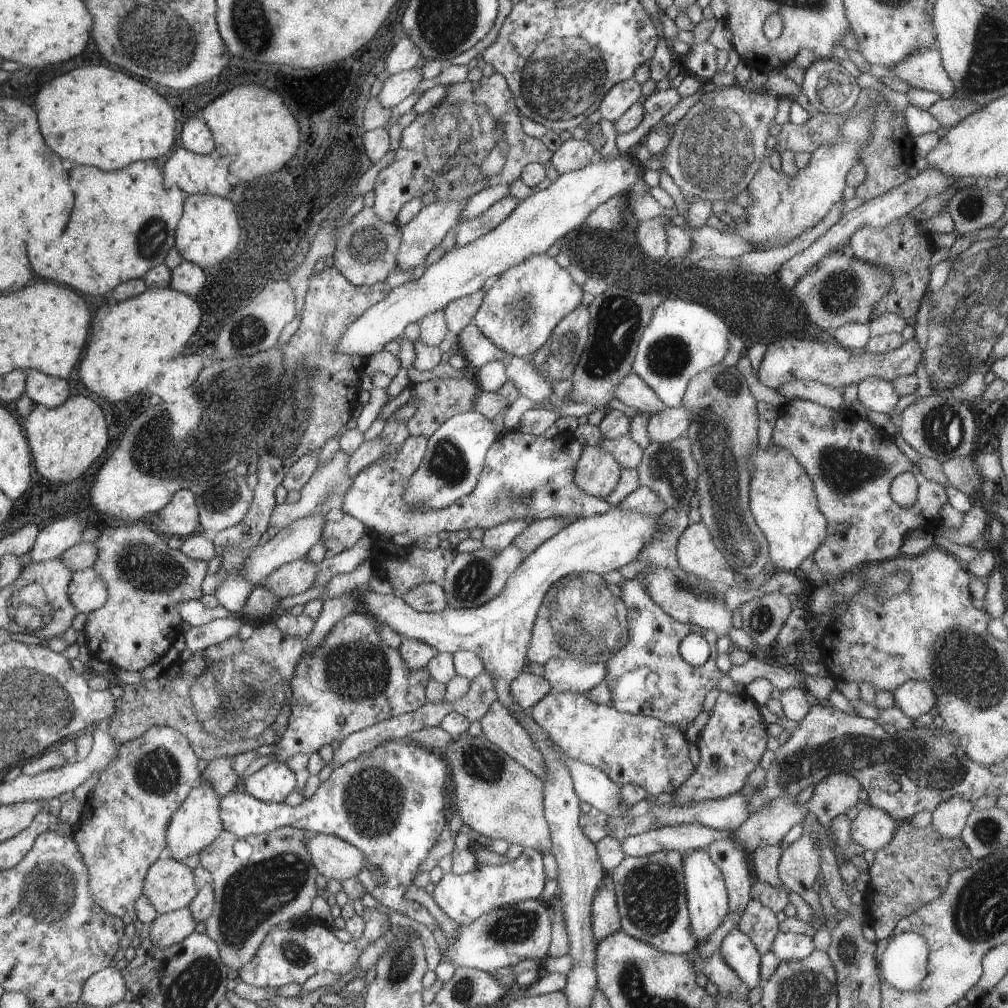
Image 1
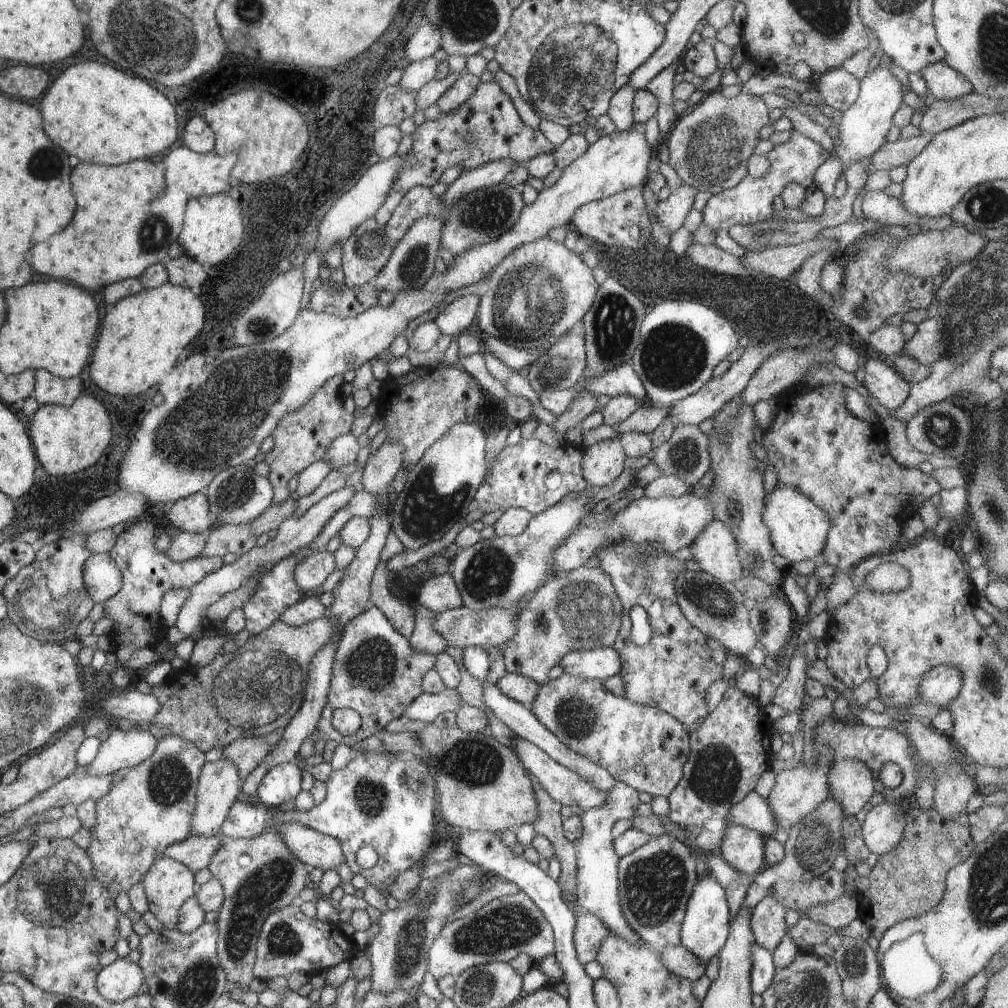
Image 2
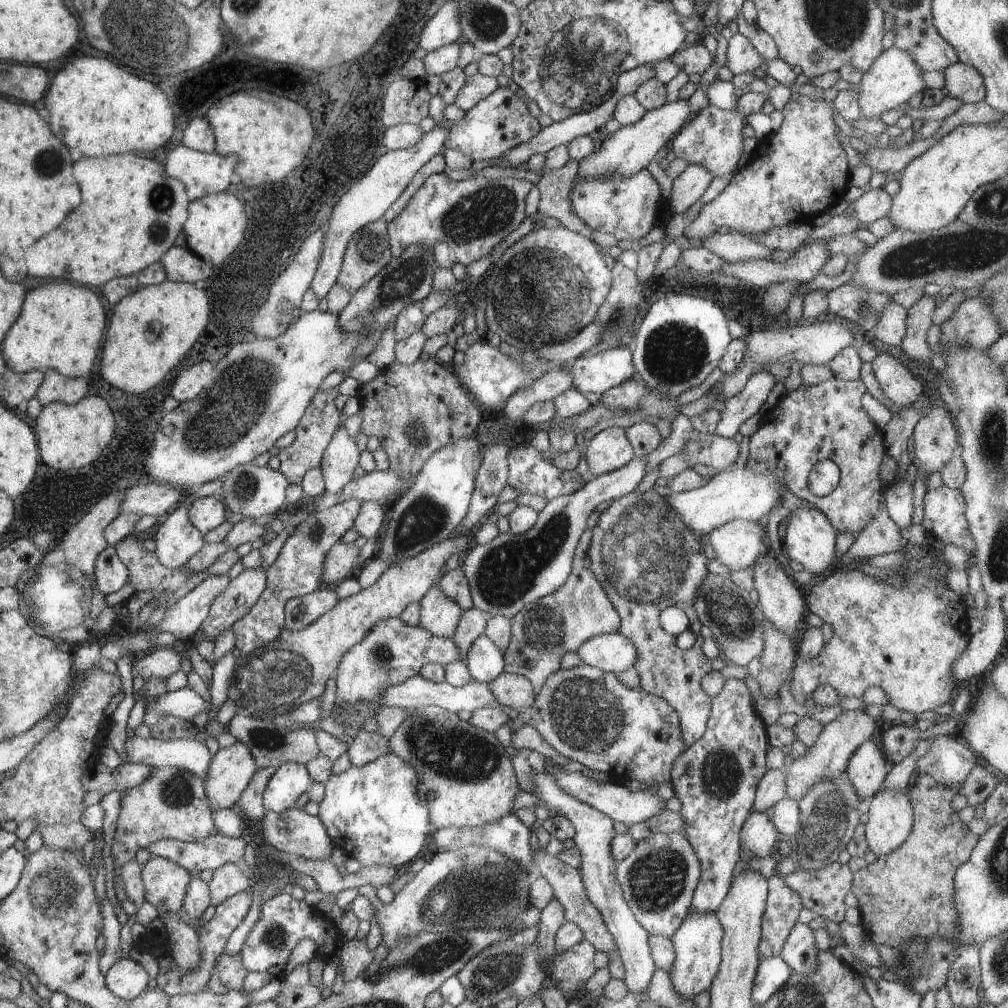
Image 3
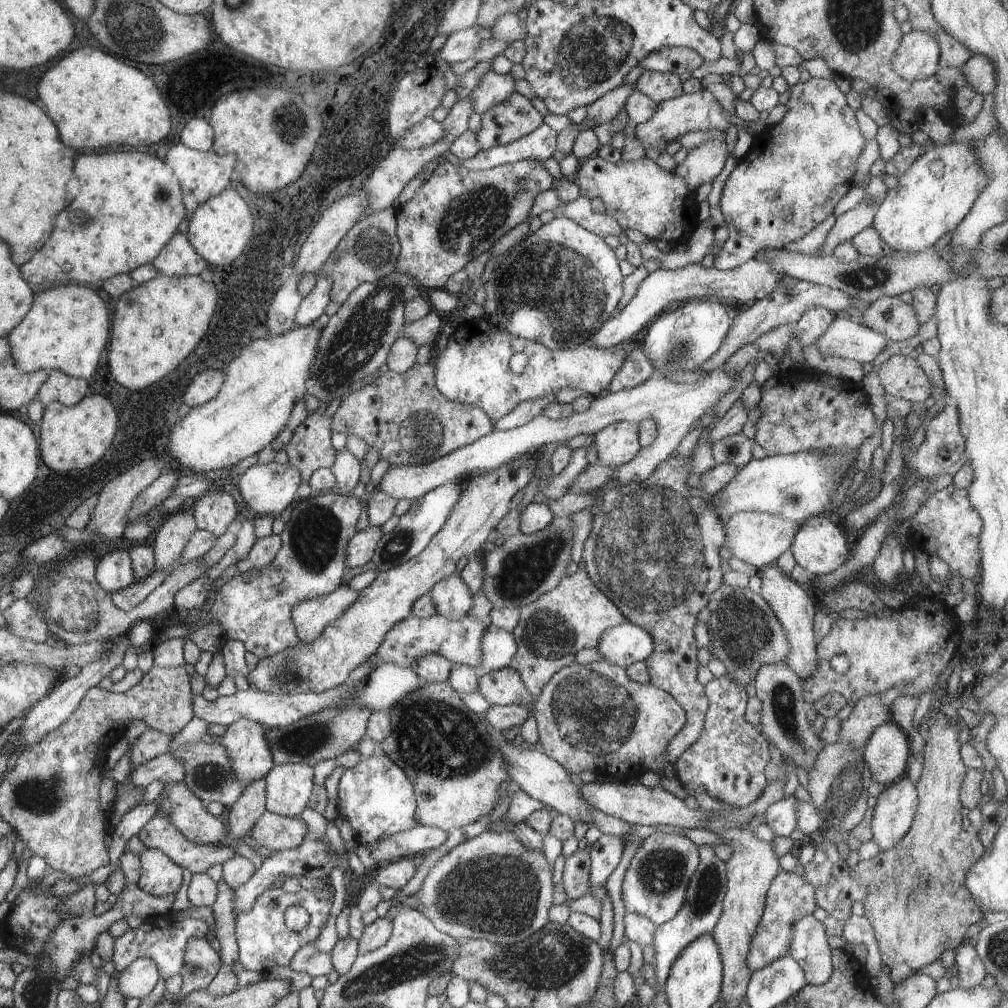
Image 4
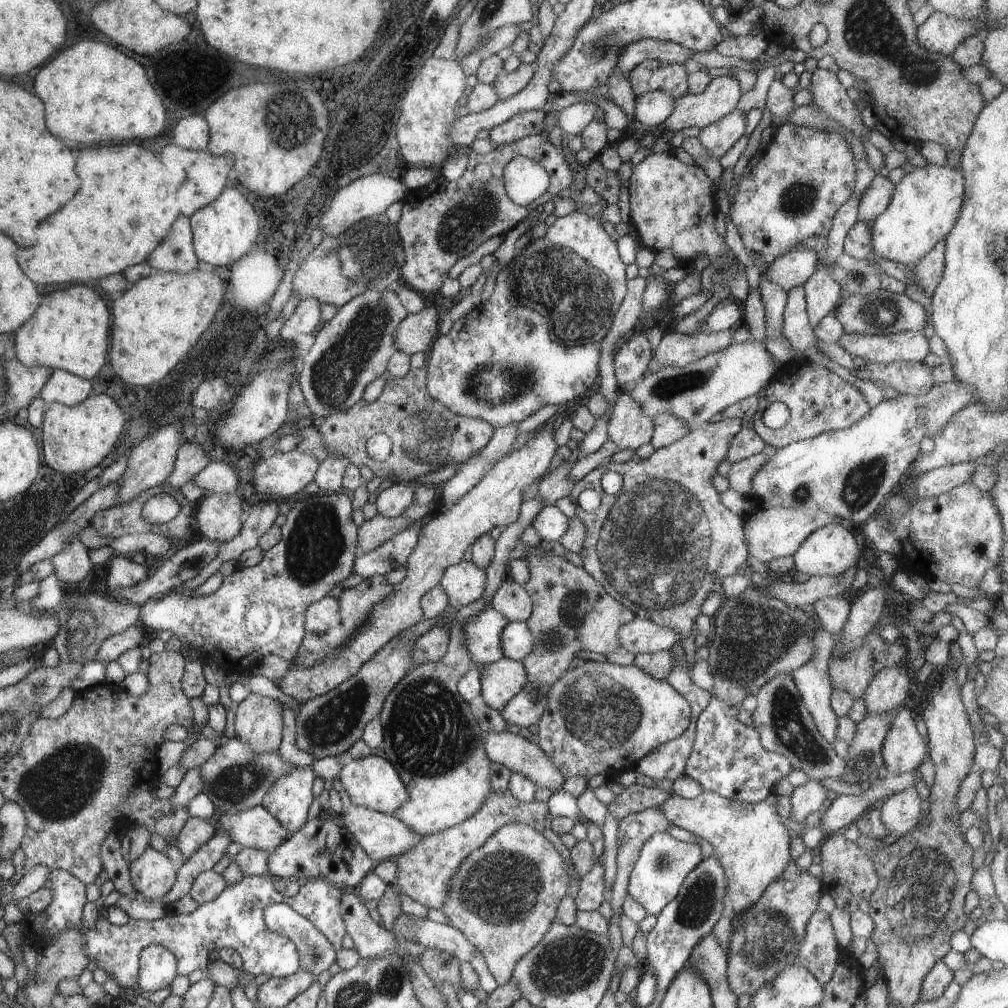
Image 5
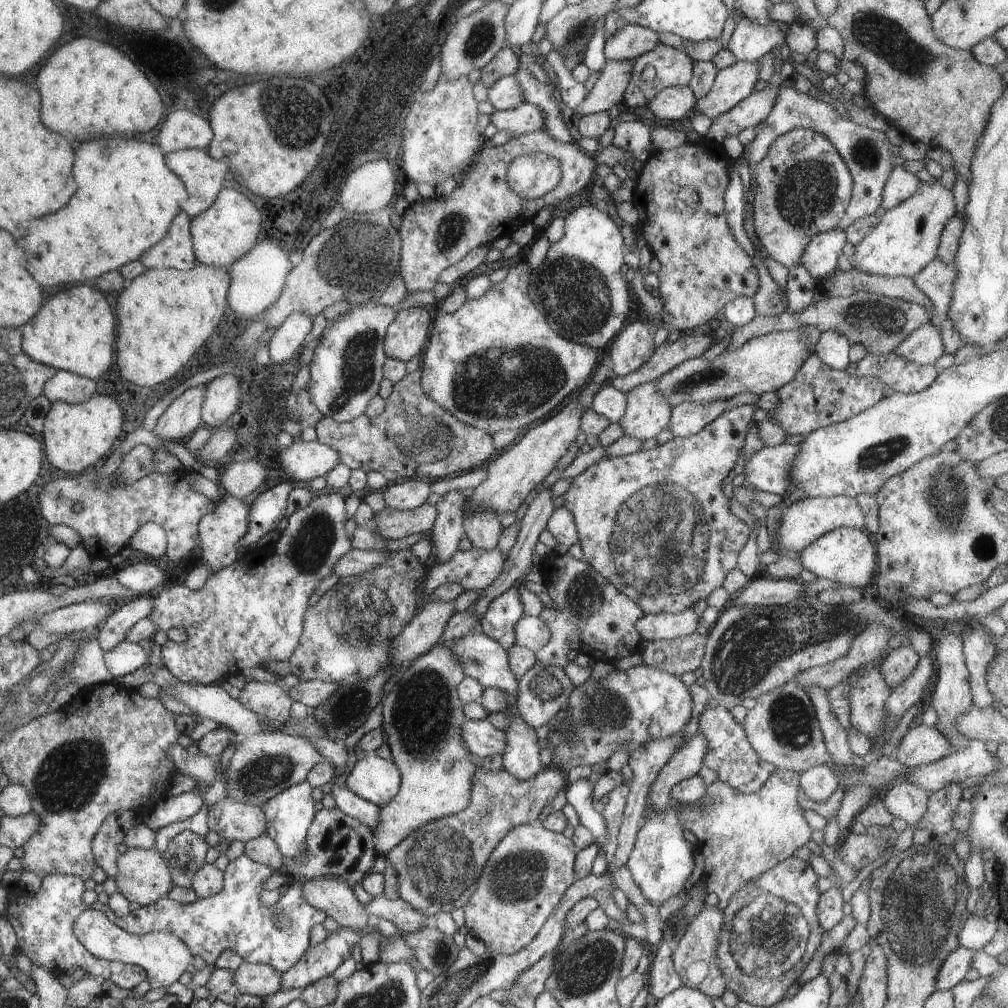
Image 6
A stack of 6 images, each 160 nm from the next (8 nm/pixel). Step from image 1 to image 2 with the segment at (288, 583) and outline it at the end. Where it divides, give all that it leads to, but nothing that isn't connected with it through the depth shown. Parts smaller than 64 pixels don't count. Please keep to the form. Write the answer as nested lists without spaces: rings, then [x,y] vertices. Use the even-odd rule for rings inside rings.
[[[324,549],[314,553],[303,554],[294,570],[294,578],[300,584],[303,593],[312,592],[336,570],[334,554]]]

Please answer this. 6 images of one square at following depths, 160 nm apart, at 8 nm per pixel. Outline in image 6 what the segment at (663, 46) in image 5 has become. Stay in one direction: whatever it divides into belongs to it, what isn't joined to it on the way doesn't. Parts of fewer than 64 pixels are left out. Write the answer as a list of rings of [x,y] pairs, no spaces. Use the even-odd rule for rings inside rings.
[[[627,23],[605,40],[604,52],[610,61],[634,61],[660,43],[659,32]]]

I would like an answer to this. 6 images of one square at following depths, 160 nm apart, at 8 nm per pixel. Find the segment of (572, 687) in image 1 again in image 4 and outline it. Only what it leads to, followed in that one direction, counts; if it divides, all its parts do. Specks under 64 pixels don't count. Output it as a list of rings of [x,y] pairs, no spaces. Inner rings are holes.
[[[627,620],[605,630],[596,647],[604,661],[625,669],[648,658],[653,651],[653,638],[646,629]]]

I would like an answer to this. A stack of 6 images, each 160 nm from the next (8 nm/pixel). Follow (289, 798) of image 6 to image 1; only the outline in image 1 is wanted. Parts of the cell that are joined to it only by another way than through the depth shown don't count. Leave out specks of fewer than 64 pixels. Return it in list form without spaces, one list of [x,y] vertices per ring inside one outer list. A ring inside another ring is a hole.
[[[274,760],[260,768],[255,774],[252,774],[241,784],[241,789],[253,798],[263,802],[284,803],[289,794],[296,790],[296,776],[286,763]]]

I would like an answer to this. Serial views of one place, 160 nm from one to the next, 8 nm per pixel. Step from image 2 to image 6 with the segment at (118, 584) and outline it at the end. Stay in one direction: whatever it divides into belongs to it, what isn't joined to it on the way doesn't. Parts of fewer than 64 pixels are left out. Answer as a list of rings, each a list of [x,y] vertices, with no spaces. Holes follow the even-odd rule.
[[[148,562],[125,564],[119,569],[112,569],[111,573],[117,577],[117,581],[122,586],[133,590],[136,596],[148,596],[166,584],[164,571]]]

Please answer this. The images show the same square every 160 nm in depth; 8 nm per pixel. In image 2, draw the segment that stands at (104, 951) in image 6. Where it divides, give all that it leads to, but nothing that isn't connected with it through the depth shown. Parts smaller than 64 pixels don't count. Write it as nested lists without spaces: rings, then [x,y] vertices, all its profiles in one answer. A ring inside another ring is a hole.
[[[118,959],[106,966],[98,976],[100,996],[114,1003],[122,1003],[135,996],[144,984],[144,972],[136,962]]]

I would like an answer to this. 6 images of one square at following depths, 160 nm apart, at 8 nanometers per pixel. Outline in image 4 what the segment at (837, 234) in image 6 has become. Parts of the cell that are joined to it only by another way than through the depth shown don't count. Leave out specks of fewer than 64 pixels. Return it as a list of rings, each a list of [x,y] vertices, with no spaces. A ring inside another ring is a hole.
[[[756,259],[744,261],[732,270],[720,270],[714,266],[704,267],[701,263],[691,263],[674,270],[658,269],[640,283],[636,296],[623,306],[620,312],[607,318],[600,328],[583,342],[584,346],[614,348],[616,344],[628,341],[633,334],[648,326],[658,314],[692,299],[728,299],[730,302],[736,302],[738,306],[746,307],[770,294],[780,277],[785,277],[781,271],[776,271],[768,263],[759,263]]]

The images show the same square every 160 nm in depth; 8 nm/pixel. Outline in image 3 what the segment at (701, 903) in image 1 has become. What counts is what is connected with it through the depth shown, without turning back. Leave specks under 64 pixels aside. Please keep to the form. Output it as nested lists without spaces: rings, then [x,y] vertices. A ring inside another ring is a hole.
[[[690,912],[683,924],[676,930],[671,939],[674,948],[674,964],[670,972],[672,988],[682,998],[694,1000],[698,996],[712,988],[712,982],[720,970],[722,926],[716,918],[716,914],[710,912]]]

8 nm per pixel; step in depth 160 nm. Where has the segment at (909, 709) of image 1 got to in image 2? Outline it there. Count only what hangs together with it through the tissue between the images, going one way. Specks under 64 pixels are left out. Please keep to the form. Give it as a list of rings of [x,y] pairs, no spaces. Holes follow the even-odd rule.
[[[944,664],[932,668],[919,683],[919,700],[925,704],[946,708],[956,698],[964,676],[960,670]]]

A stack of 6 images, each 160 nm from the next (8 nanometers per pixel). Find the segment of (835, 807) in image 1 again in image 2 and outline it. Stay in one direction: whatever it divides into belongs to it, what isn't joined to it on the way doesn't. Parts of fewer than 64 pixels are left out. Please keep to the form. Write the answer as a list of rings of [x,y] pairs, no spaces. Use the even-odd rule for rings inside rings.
[[[839,759],[828,772],[828,789],[844,817],[855,816],[875,793],[877,776],[855,759]]]

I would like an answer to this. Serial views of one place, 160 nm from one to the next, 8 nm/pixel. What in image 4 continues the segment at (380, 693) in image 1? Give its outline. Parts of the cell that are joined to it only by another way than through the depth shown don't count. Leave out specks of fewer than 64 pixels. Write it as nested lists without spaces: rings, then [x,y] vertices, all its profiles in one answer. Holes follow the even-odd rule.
[[[438,614],[425,619],[410,616],[388,630],[387,636],[383,638],[383,644],[371,656],[370,662],[377,668],[387,664],[411,667],[416,661],[432,653],[442,655],[454,664],[478,668],[483,661],[482,638],[486,632],[487,628],[483,622],[468,616],[457,621]]]

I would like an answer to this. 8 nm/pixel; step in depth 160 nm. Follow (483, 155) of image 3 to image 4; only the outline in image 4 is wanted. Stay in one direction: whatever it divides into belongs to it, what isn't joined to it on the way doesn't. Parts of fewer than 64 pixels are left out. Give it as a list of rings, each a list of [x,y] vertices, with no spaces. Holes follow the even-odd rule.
[[[517,92],[508,95],[481,115],[482,127],[476,133],[480,151],[517,141],[544,123],[542,118],[530,99]]]

